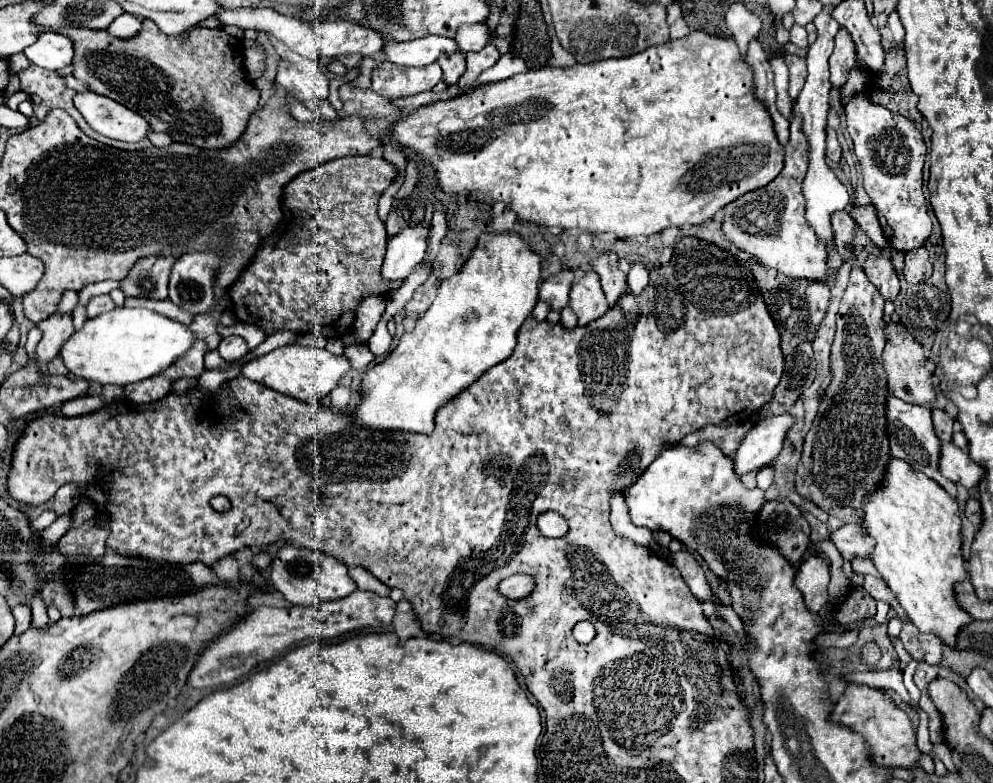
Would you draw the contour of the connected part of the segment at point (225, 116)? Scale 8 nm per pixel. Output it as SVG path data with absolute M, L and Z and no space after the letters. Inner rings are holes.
M143 20L137 38L109 38L107 30L89 30L83 26L65 26L55 30L73 38L73 76L83 80L89 92L107 96L141 114L155 132L165 132L173 142L193 144L201 150L225 150L245 132L249 118L259 110L259 90L247 82L243 70L243 44L223 28L195 28L189 40L167 36L153 22Z

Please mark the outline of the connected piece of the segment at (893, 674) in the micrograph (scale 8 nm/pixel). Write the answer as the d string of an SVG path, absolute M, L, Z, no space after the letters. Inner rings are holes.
M899 660L893 662L891 668L887 670L879 670L877 674L859 674L859 672L851 672L845 676L847 680L853 680L853 682L863 682L863 684L869 684L869 686L875 686L875 688L885 688L885 690L895 690L903 702L911 704L911 698L909 692L905 690L903 686L903 670L899 666Z

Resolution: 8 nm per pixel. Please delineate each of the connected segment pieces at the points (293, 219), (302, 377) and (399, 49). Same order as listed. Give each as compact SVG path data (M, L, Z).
M345 156L345 158L337 158L331 162L325 162L313 170L307 170L305 174L299 174L297 178L293 178L293 182L289 182L289 186L285 186L285 194L283 194L283 228L277 230L275 234L271 234L269 238L265 238L253 258L253 262L239 274L237 282L231 286L231 300L235 306L235 316L239 322L247 322L247 324L257 324L261 326L267 334L275 332L275 330L293 330L293 332L309 332L309 326L331 326L335 328L333 336L337 336L339 332L347 330L353 320L355 320L355 306L359 302L361 296L365 294L387 294L391 290L397 290L401 286L401 282L391 282L385 284L385 280L381 278L381 264L385 258L385 246L387 246L387 232L383 222L377 216L377 200L381 196L381 192L393 182L395 178L395 168L385 162L383 158L369 158L369 156Z
M289 344L289 346L281 346L265 356L259 356L259 358L247 362L241 368L241 376L249 378L253 382L259 382L285 396L291 396L291 398L297 398L303 402L317 402L317 400L325 398L339 384L341 376L349 370L351 370L351 362L343 354L337 356L337 354L327 352L325 348Z
M425 36L409 42L385 42L385 60L399 66L427 66L437 62L441 54L461 52L457 40L445 36Z

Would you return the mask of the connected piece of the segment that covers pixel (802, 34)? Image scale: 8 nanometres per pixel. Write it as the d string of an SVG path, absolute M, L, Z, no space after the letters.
M793 26L791 28L791 42L795 44L795 46L799 46L799 48L809 48L809 44L807 44L807 32L805 32L805 28L803 26Z

